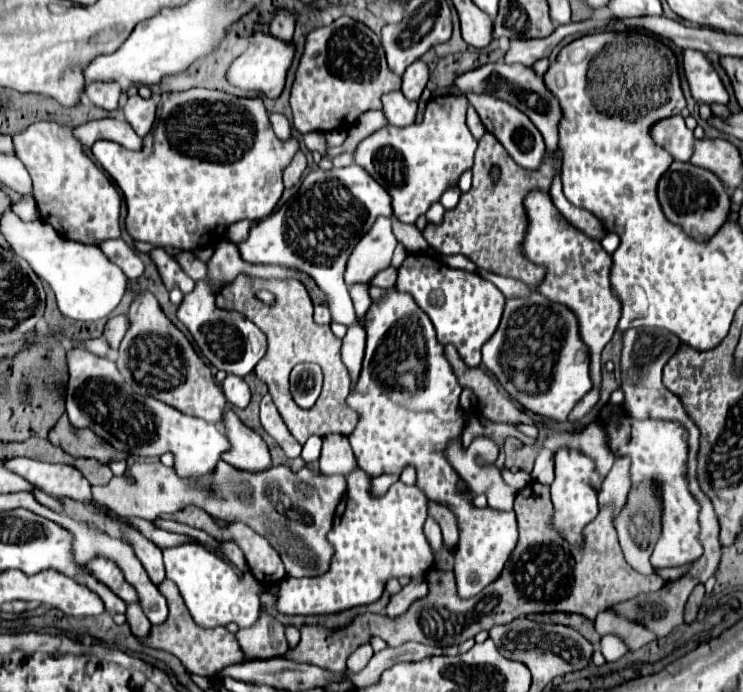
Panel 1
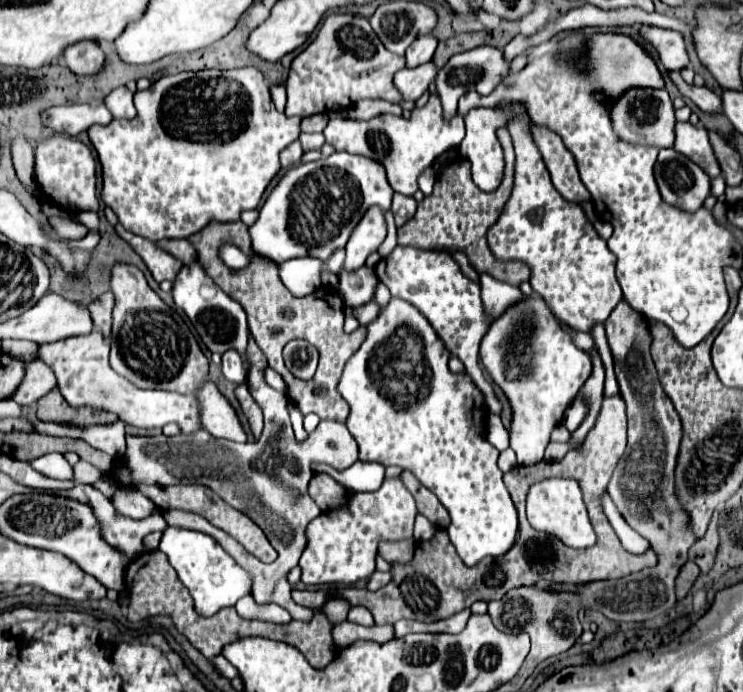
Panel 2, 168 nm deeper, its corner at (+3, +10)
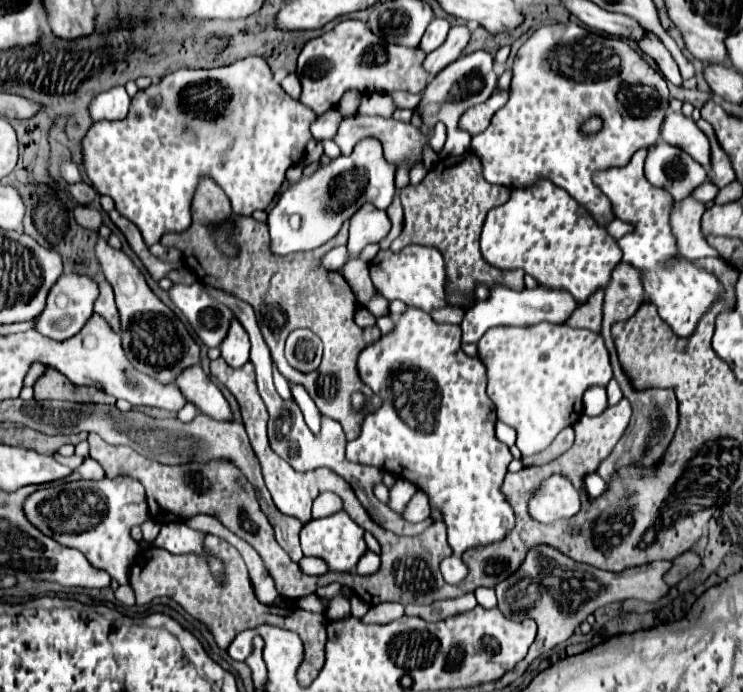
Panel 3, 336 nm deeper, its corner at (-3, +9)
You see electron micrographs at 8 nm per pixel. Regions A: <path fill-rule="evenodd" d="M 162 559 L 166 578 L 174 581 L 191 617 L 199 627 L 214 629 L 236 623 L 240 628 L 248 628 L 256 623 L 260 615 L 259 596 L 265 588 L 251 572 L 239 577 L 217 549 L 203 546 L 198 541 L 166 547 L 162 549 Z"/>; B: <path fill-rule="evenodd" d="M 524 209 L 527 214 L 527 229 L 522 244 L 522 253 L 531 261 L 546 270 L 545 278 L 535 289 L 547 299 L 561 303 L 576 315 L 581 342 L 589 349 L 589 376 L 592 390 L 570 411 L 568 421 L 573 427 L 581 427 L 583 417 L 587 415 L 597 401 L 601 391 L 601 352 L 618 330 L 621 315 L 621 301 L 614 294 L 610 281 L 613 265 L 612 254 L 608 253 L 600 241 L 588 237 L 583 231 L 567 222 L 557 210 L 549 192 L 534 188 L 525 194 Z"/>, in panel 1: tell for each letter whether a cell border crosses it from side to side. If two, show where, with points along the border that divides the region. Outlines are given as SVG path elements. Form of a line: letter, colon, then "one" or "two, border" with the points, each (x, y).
A: one
B: one

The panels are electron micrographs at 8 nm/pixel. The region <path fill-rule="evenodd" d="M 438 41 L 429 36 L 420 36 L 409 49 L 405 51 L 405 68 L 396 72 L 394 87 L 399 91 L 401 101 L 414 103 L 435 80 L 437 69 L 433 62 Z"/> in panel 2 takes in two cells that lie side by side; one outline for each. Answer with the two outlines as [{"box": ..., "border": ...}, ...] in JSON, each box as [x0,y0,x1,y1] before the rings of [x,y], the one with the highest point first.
[{"box":[405,34,438,69],"border":[[[431,34],[418,37],[414,44],[410,45],[410,48],[405,51],[405,68],[415,69],[433,61],[438,43],[437,39]]]},{"box":[393,61,437,103],"border":[[[433,61],[415,69],[403,68],[396,72],[393,84],[399,91],[401,101],[411,101],[412,103],[418,101],[431,82],[435,80],[436,74],[437,69]]]}]

